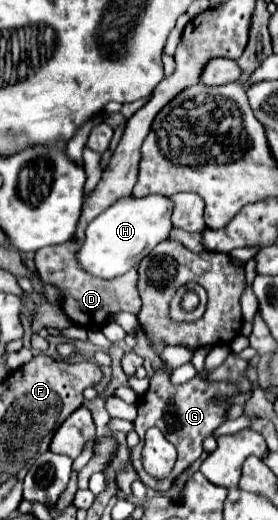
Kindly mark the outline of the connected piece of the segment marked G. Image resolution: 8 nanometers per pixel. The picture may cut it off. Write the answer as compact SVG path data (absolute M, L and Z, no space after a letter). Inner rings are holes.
M159 369L155 371L155 375L151 377L151 385L149 389L139 397L139 417L135 419L135 431L141 435L141 443L137 447L131 449L131 461L133 467L139 475L139 479L155 489L155 491L167 491L175 477L185 471L195 459L201 457L203 453L203 441L213 435L213 431L227 421L227 411L231 407L231 397L239 395L241 387L233 381L213 381L205 375L195 375L191 381L183 383L183 385L173 385L171 383L171 373L169 369ZM149 427L157 427L161 429L161 433L165 435L165 439L169 443L173 443L173 447L177 449L177 461L175 467L171 469L171 473L165 479L155 479L151 477L143 467L141 467L141 447L143 447L143 439L145 439L145 431Z

